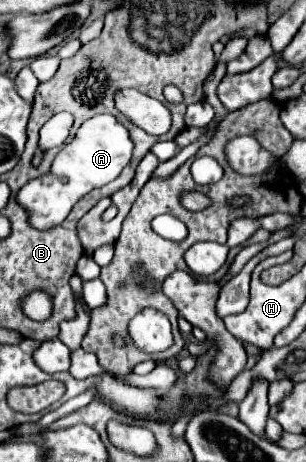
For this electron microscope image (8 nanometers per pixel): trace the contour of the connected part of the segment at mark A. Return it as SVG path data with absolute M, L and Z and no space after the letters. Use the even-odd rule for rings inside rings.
M115 115L91 117L79 127L71 143L65 143L61 147L51 167L51 173L27 183L19 191L17 201L29 211L29 223L35 229L51 229L61 224L67 213L71 211L71 207L83 195L119 177L119 173L131 161L131 157L133 157L133 141L127 127L119 123ZM59 177L67 177L67 181L59 181Z

